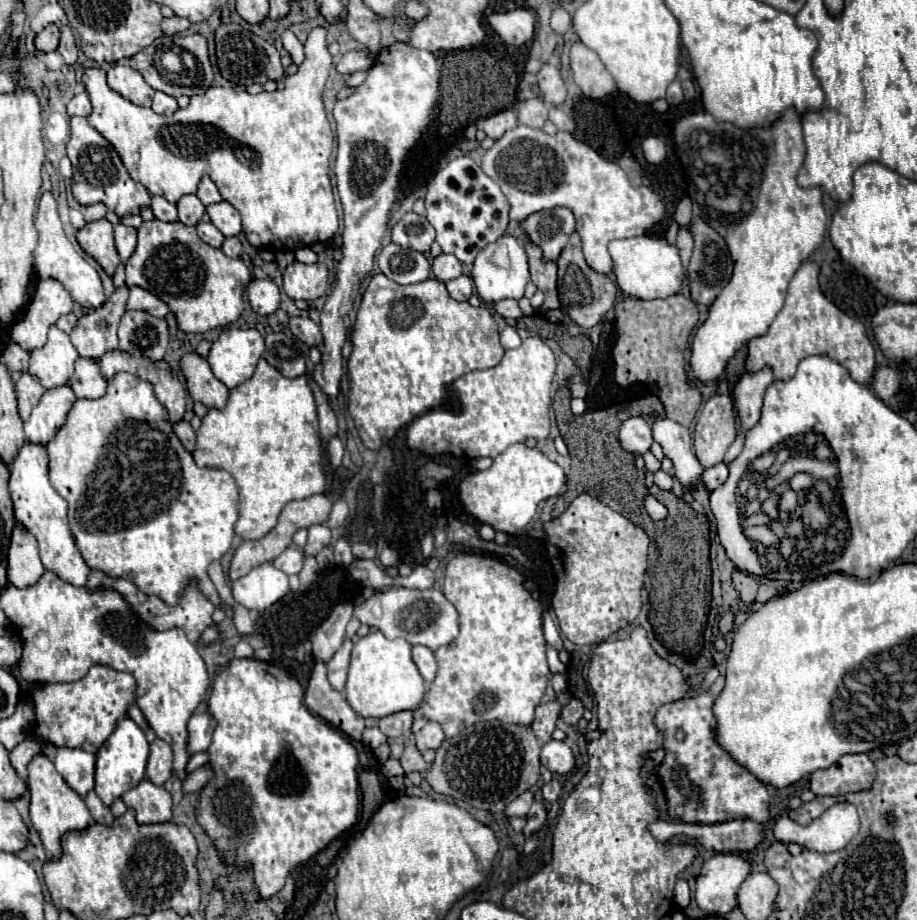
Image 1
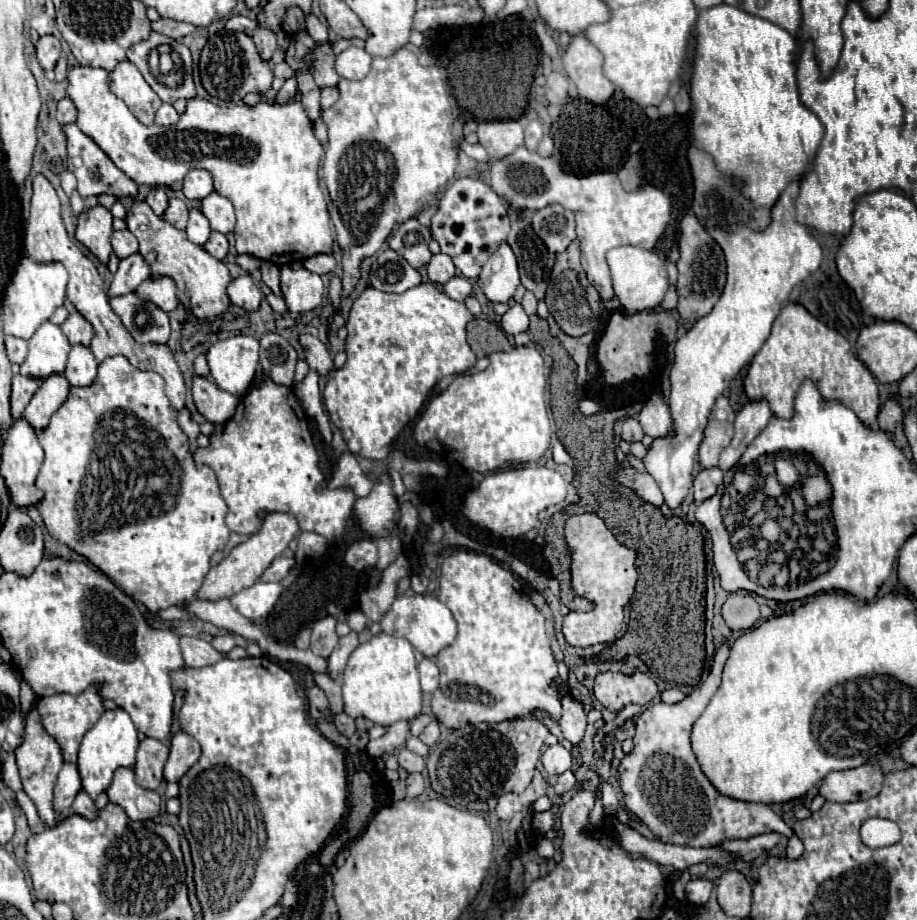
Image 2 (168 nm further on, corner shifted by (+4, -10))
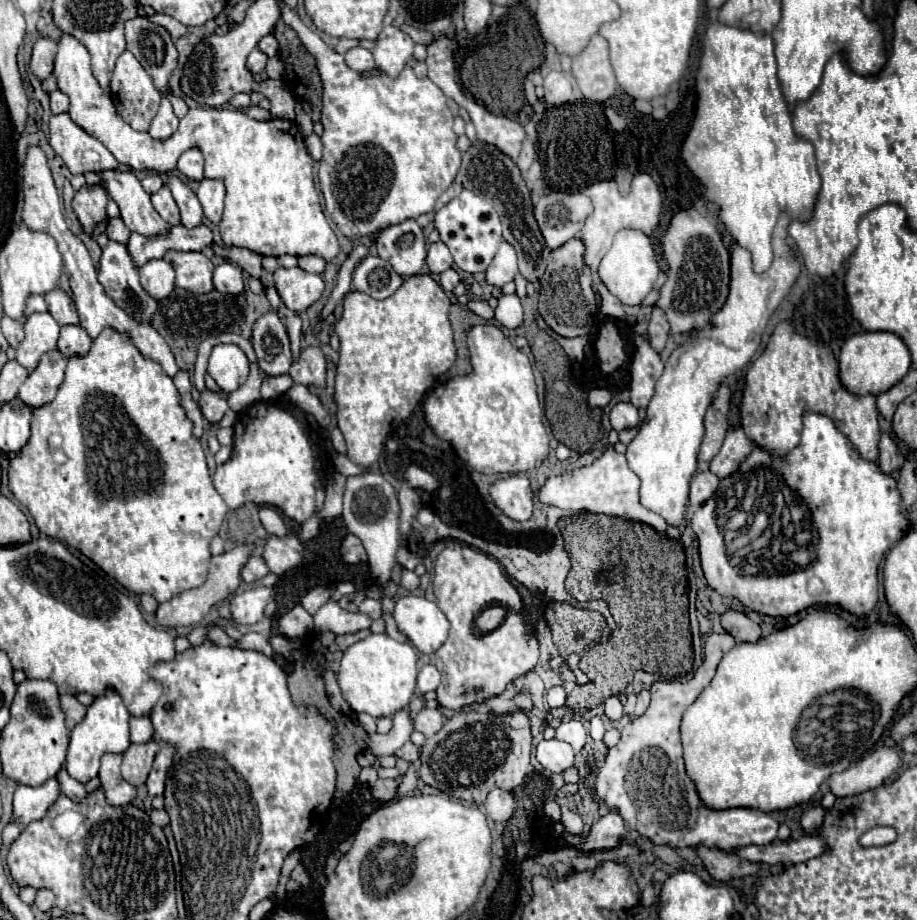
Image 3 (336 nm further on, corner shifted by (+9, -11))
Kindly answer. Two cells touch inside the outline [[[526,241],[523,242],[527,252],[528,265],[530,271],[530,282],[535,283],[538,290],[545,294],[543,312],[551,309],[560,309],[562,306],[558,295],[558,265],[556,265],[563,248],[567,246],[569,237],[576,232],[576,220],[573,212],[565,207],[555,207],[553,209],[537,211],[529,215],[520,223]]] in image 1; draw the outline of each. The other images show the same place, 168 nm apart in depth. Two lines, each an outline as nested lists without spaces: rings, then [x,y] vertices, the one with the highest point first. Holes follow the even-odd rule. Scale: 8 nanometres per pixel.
[[[565,207],[537,211],[520,223],[528,243],[541,249],[543,263],[557,262],[569,237],[576,232],[573,212]]]
[[[527,240],[523,244],[527,252],[530,282],[535,283],[538,290],[545,294],[543,312],[551,309],[560,309],[562,305],[558,295],[558,265],[556,265],[556,262],[541,262],[541,249],[528,243]]]

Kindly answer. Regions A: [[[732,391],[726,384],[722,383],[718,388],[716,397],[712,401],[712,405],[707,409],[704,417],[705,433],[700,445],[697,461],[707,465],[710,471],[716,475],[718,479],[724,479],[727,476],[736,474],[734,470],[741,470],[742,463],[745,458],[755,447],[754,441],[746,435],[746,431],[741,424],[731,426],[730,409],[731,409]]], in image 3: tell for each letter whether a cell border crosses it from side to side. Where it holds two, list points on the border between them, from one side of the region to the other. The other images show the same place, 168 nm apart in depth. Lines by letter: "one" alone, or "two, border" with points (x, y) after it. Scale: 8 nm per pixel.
A: two, border (730, 425), (725, 433), (721, 447), (706, 464)

